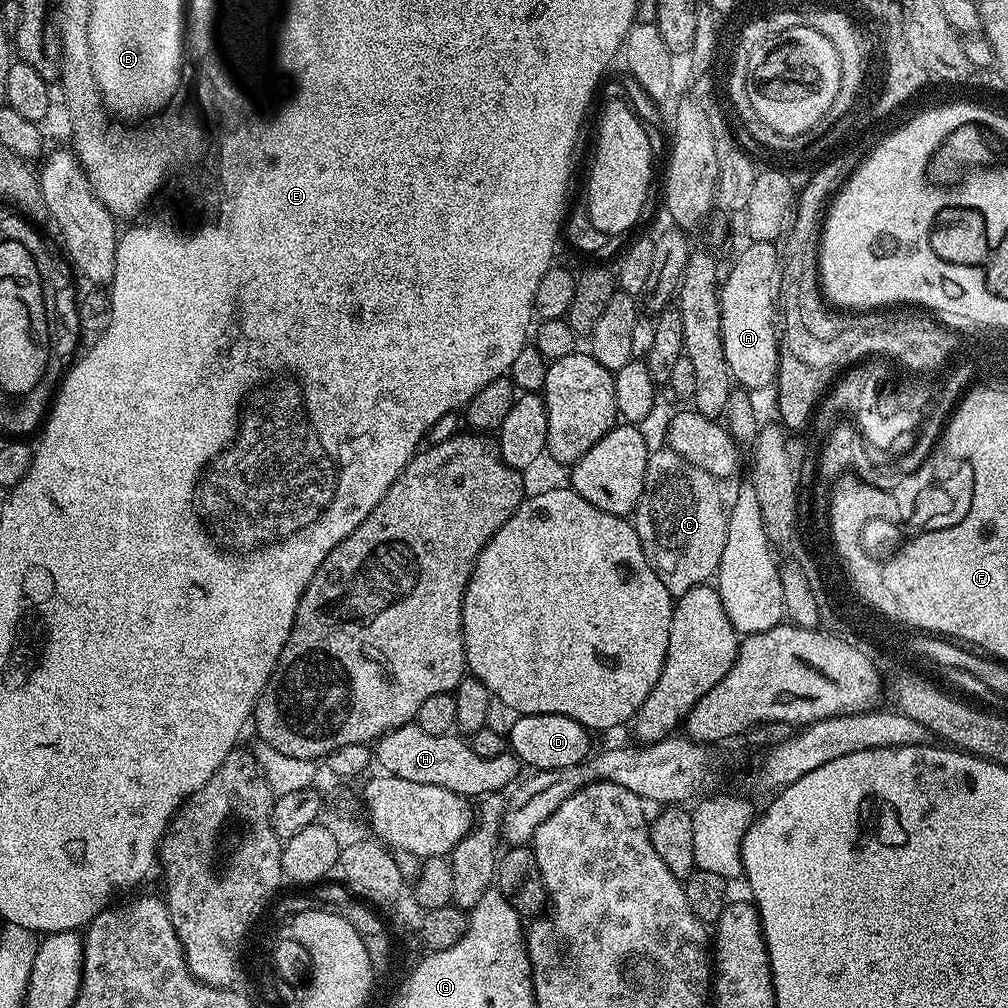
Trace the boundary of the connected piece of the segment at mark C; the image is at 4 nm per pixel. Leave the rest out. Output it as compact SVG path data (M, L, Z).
M669 448L655 449L648 457L642 498L633 512L632 525L642 542L643 553L651 568L674 598L707 583L718 569L726 542L728 518L716 484L717 479L712 474L686 461Z

